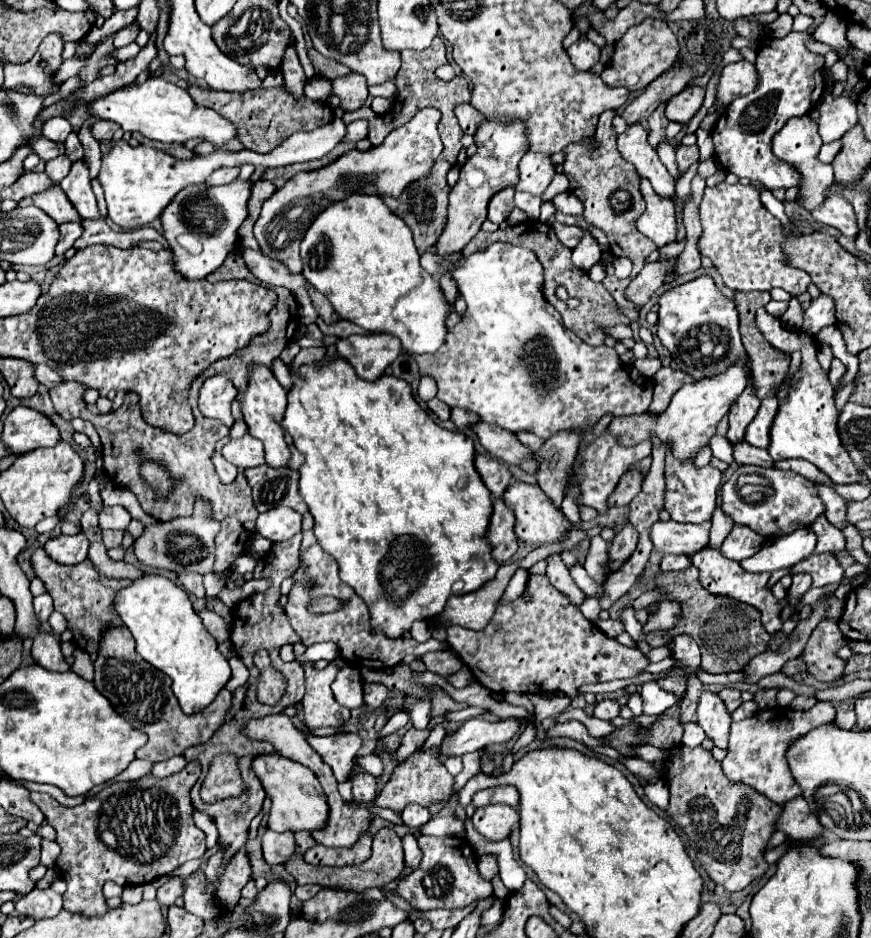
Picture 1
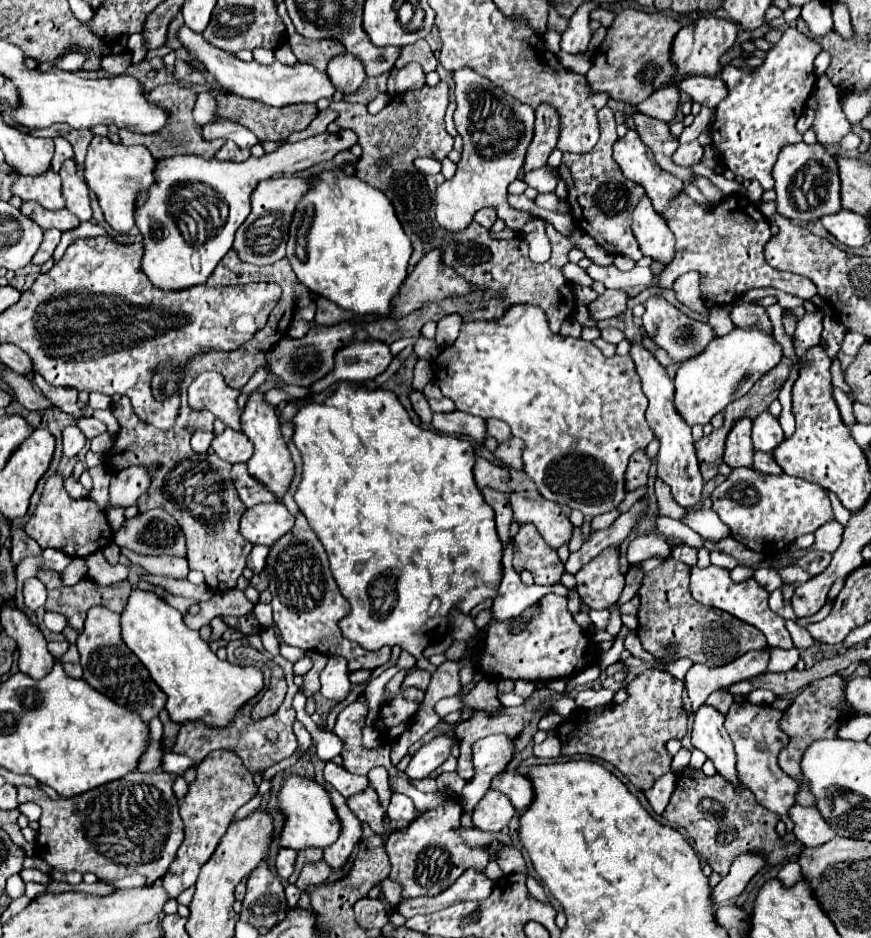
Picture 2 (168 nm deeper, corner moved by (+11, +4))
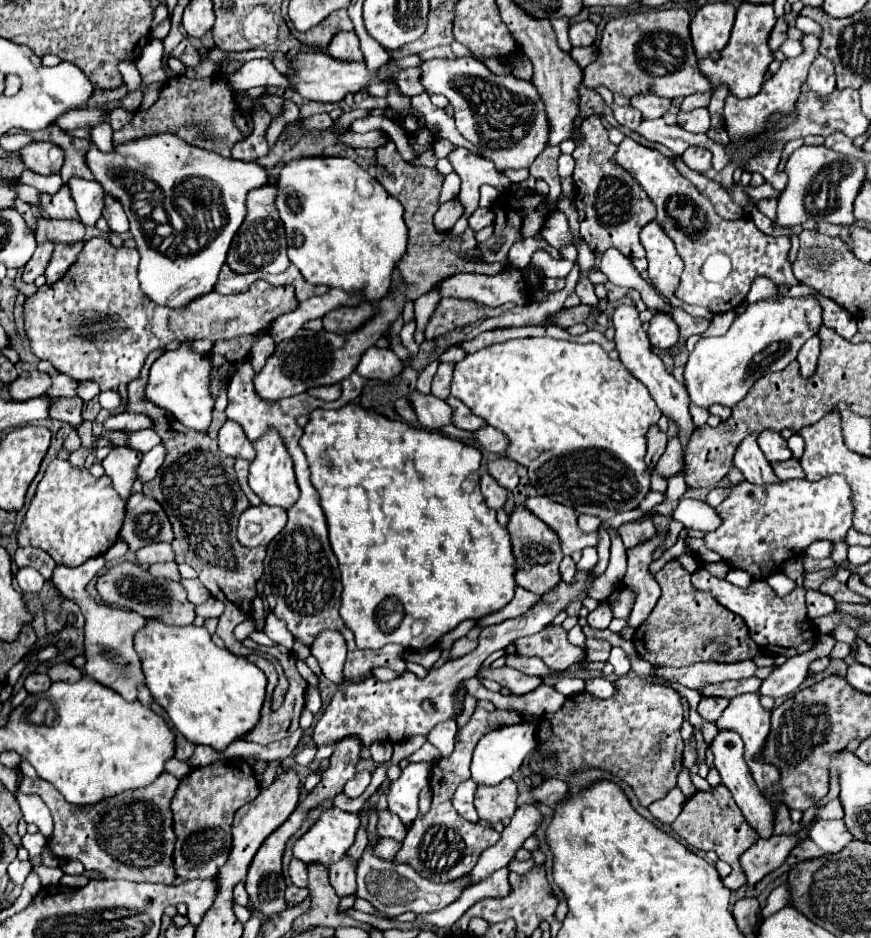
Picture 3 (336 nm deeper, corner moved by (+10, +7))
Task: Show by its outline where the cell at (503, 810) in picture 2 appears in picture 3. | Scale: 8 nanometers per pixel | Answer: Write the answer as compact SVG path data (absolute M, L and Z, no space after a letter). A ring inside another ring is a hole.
M508 777L498 785L478 785L474 795L474 805L480 819L502 821L504 817L512 817L516 811L516 783Z

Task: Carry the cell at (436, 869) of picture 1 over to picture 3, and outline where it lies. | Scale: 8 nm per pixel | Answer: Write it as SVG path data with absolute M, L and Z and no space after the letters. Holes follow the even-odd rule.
M510 709L494 711L494 713L474 711L470 721L464 727L460 727L456 733L454 753L450 757L442 757L440 761L436 761L432 765L432 775L430 775L432 807L426 815L418 815L416 821L410 825L408 835L402 841L402 849L398 851L394 861L402 861L402 863L418 869L418 873L422 873L422 877L426 877L430 881L444 883L444 881L454 881L454 877L462 877L462 875L470 873L474 869L480 853L498 843L498 839L500 839L498 831L470 823L456 813L456 809L452 807L452 795L454 795L456 787L470 777L472 751L474 751L478 739L498 727L504 727L508 723L520 723L520 721L522 721L520 713L510 711ZM430 829L432 829L432 835L428 837Z

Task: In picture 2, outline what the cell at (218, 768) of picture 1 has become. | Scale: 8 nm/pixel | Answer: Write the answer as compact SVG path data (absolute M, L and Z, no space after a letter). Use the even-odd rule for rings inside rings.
M215 750L203 758L197 768L197 778L189 786L189 792L183 800L179 800L181 820L185 824L185 840L177 852L177 858L169 866L167 874L161 878L163 888L171 898L177 898L183 890L195 886L201 866L211 858L219 840L227 832L227 826L237 808L247 804L257 794L257 786L253 776L243 766L241 758L231 750Z

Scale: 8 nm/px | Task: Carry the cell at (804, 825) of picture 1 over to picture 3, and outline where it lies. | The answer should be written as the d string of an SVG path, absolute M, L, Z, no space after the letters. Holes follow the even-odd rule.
M816 821L810 827L810 839L826 853L840 853L854 837L842 821Z

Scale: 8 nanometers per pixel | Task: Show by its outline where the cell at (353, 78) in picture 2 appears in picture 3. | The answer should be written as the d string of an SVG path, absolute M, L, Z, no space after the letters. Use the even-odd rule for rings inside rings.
M338 31L328 45L328 53L342 61L360 61L362 51L358 35L354 31Z

